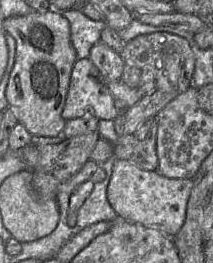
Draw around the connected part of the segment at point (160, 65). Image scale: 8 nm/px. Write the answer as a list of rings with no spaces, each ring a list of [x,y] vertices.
[[[166,32],[140,35],[126,43],[121,54],[125,64],[140,70],[149,69],[155,78],[155,88],[161,92],[172,93],[177,97],[192,86],[195,55],[183,37]]]

